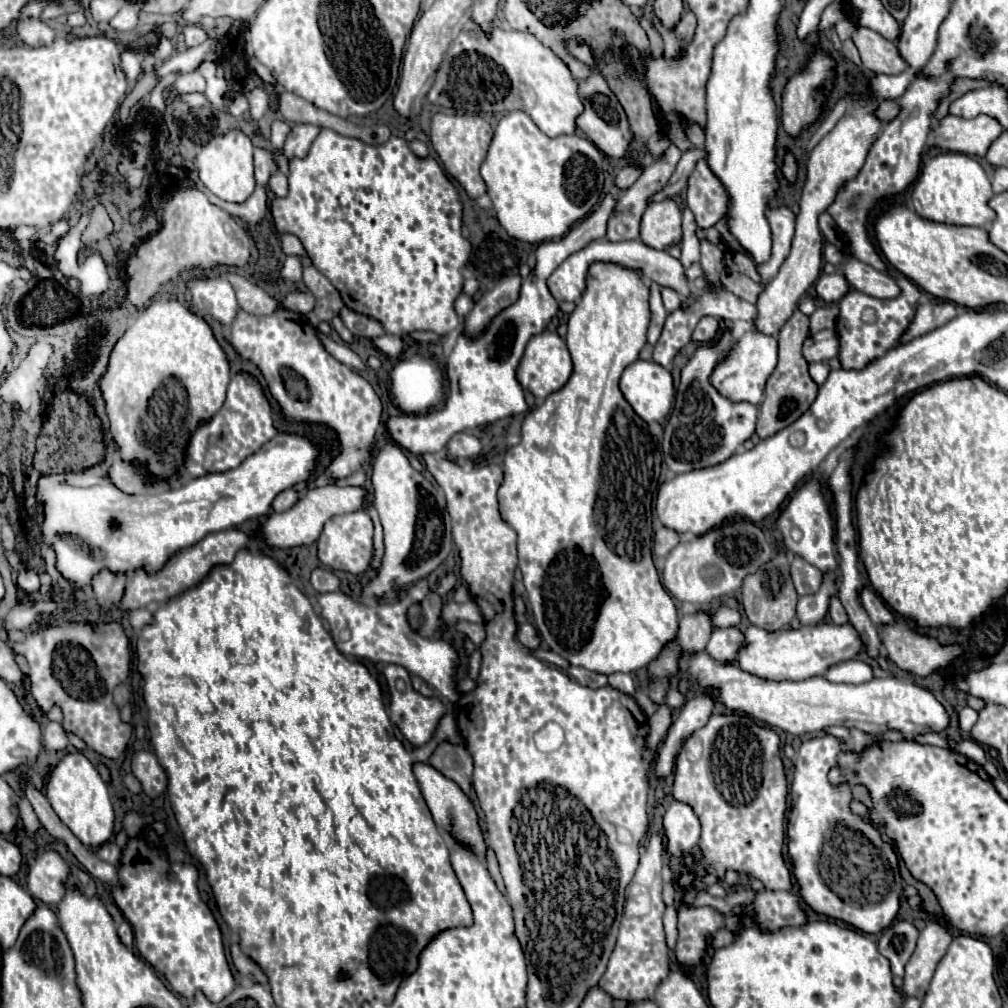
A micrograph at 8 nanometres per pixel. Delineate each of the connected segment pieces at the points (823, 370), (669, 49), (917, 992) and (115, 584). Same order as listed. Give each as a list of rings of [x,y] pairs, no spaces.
[[[822,361],[810,363],[810,375],[812,375],[812,379],[814,379],[818,385],[822,385],[822,383],[826,381],[828,373],[830,373],[830,365],[828,365],[828,363],[822,363]]]
[[[658,19],[654,21],[654,27],[660,31],[660,35],[662,35],[662,39],[664,39],[664,57],[666,57],[666,59],[678,57],[678,55],[680,55],[680,43],[678,43],[674,31],[666,31],[666,29],[660,25]]]
[[[930,919],[926,927],[920,931],[916,951],[906,965],[906,975],[904,975],[906,995],[924,999],[924,993],[928,991],[928,985],[932,981],[932,973],[936,971],[936,965],[948,951],[950,943],[952,943],[950,929],[940,925],[936,919]]]
[[[102,569],[100,573],[96,573],[96,577],[92,579],[92,587],[94,587],[94,595],[98,603],[104,609],[114,607],[120,601],[124,593],[126,577],[128,573],[112,573],[110,569]]]

